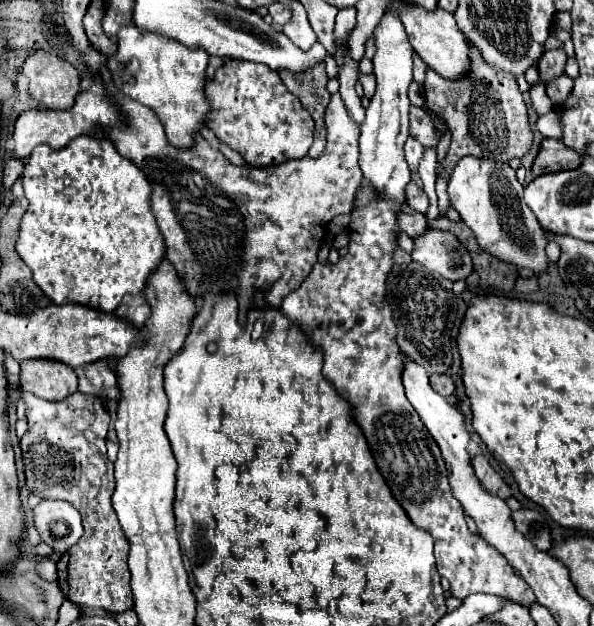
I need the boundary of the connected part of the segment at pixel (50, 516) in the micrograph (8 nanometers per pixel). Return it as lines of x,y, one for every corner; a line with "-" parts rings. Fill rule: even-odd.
41,501
39,505
33,507
33,519
35,519
35,527
41,535
41,541
51,545
53,551
59,551
59,553
65,553
83,535
81,515
77,513
77,509
71,503
65,503
65,501
-
55,521
63,521
67,525
65,537
53,535
51,525

